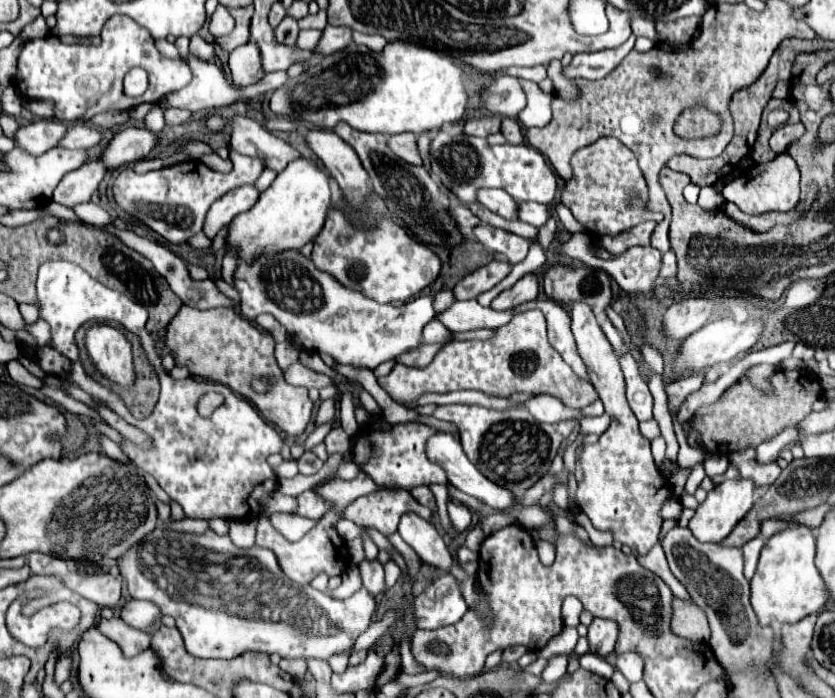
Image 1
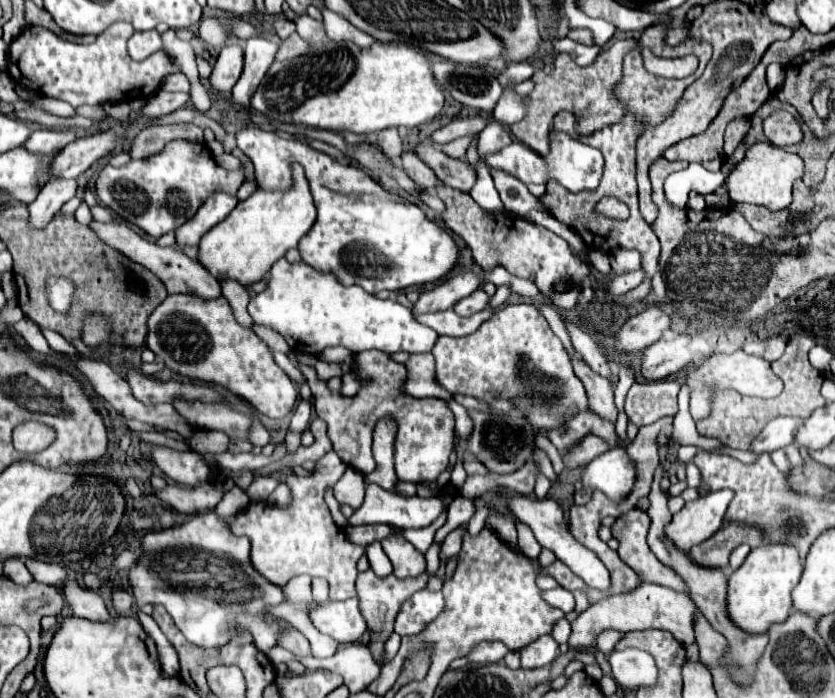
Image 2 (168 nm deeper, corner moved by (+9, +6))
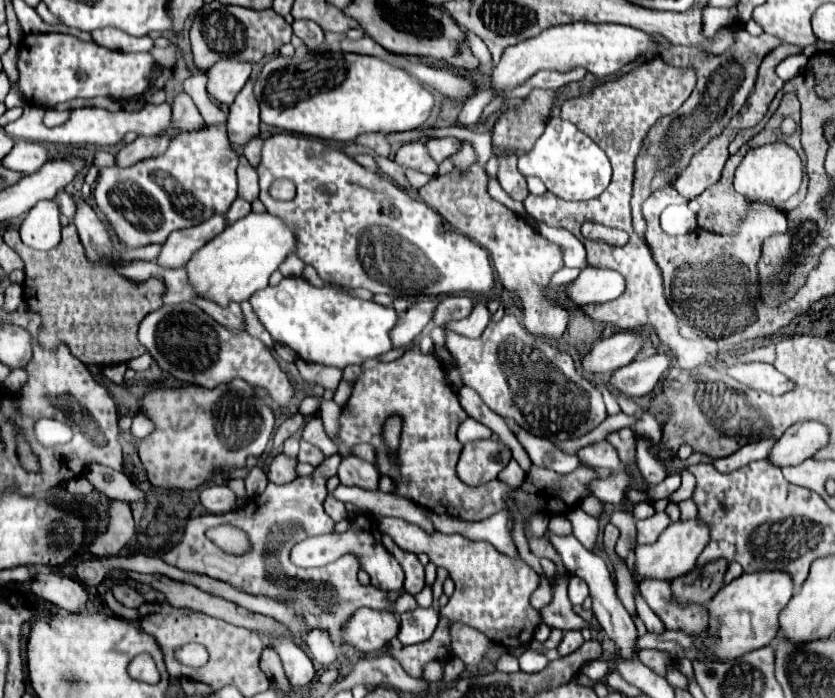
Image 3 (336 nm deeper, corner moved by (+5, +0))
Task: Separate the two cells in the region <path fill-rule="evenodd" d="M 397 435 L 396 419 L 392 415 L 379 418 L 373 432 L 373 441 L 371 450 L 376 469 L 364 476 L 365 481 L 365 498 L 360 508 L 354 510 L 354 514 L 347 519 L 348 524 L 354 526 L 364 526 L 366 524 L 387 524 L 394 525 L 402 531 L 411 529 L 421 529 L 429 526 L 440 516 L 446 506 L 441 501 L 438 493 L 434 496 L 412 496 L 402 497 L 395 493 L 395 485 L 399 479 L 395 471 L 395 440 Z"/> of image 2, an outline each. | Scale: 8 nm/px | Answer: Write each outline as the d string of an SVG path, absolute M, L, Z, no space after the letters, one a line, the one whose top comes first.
M392 415L379 418L374 428L371 444L376 469L364 476L365 483L374 483L390 492L395 492L395 485L399 481L395 471L396 435L396 419Z
M365 483L365 498L360 508L354 510L354 514L347 519L348 524L354 526L364 526L366 524L387 524L394 525L402 531L411 529L421 529L429 526L446 510L444 502L441 501L438 493L434 496L412 496L402 497L390 490L381 489L374 483Z

